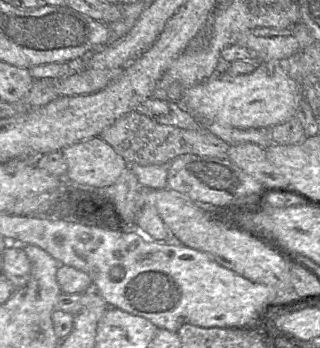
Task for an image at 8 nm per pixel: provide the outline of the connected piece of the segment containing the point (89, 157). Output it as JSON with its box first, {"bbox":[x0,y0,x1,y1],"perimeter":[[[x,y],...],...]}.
{"bbox":[62,136,128,189],"perimeter":[[[100,136],[62,150],[67,163],[65,179],[75,185],[105,189],[114,185],[128,164]]]}

